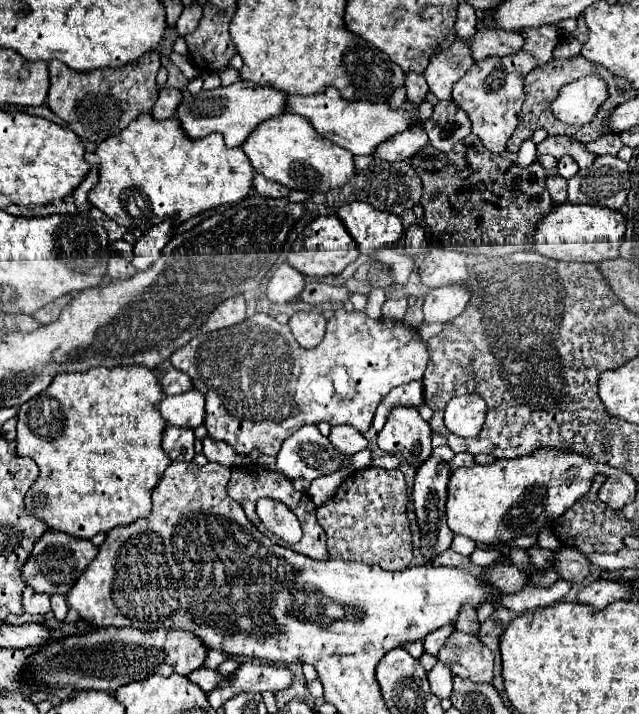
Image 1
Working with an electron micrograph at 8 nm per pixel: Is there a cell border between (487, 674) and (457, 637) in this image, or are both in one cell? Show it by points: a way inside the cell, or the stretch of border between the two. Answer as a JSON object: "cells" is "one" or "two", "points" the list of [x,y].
{"cells":"one","points":[[488,673],[484,664]]}

